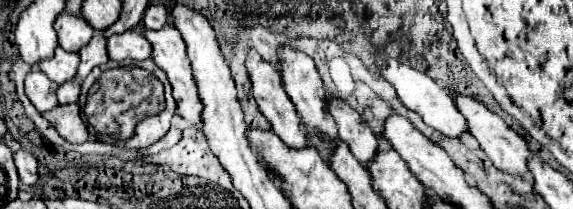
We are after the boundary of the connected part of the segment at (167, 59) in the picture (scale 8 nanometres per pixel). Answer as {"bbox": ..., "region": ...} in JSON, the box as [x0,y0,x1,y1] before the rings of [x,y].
{"bbox":[142,23,202,125],"region":[[[168,23],[164,25],[164,29],[158,29],[158,31],[150,31],[150,29],[142,29],[142,35],[150,41],[152,45],[152,59],[154,63],[166,73],[170,85],[172,85],[172,91],[174,91],[174,99],[178,103],[178,115],[184,117],[186,121],[194,123],[194,125],[200,125],[200,113],[202,113],[202,103],[198,99],[198,89],[196,89],[196,83],[194,83],[194,77],[192,77],[192,67],[190,67],[190,61],[186,57],[186,45],[184,45],[184,39],[180,35],[180,31]]]}

